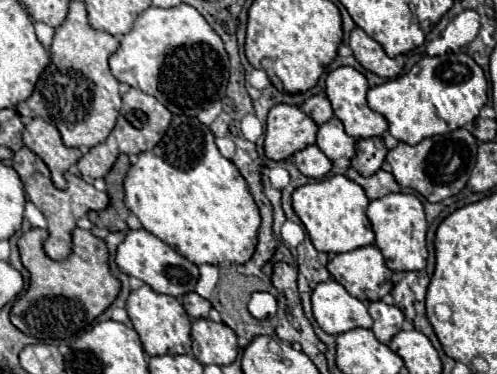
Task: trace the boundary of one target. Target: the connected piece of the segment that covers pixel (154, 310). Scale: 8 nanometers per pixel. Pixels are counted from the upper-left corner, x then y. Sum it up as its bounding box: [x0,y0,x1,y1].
[126,285,190,355]

